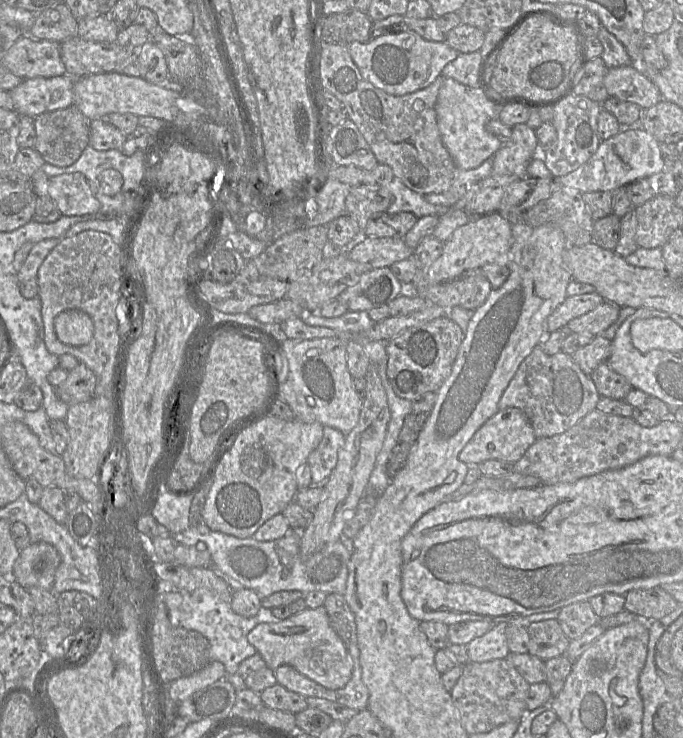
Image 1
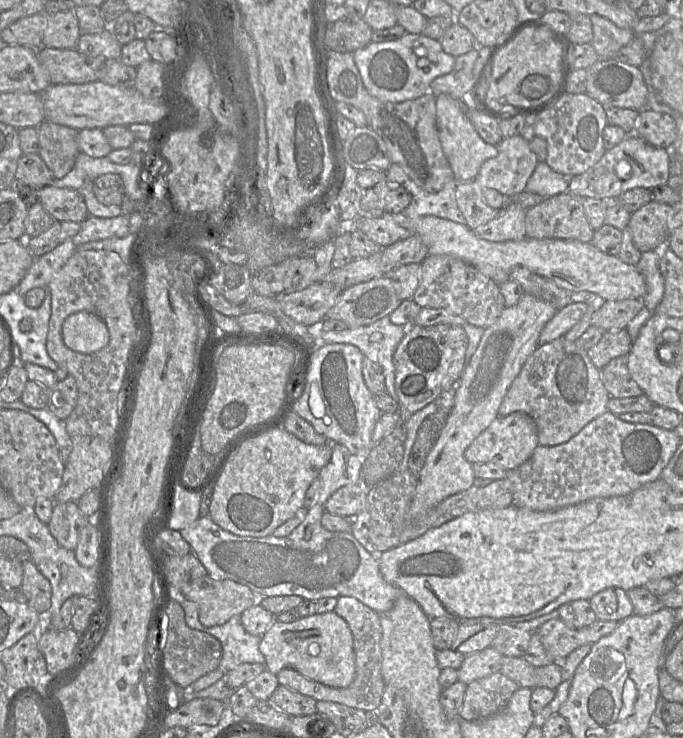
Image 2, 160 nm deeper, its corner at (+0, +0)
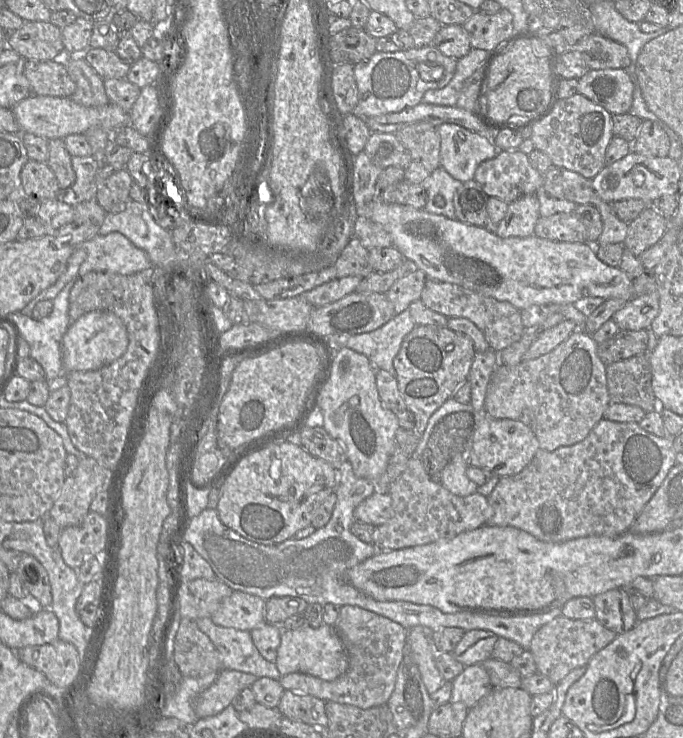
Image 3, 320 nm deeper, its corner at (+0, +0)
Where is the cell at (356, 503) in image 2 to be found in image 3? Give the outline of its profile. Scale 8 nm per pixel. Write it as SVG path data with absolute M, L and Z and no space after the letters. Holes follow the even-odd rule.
M376 490L354 510L355 521L379 526L393 516L392 500L384 490Z

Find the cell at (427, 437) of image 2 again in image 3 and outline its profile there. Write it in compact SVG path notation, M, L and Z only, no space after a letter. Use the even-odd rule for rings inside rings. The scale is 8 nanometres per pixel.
M466 411L448 414L437 422L430 434L426 446L419 453L418 458L431 479L439 481L441 472L456 454L461 452L468 453L471 436L475 426L473 414Z

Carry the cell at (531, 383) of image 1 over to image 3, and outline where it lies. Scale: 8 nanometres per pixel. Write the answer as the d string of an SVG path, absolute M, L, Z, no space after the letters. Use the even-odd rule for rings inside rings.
M576 330L555 349L538 358L521 361L514 366L498 365L488 384L484 408L496 419L518 420L534 432L539 448L553 451L584 440L592 428L603 418L610 403L607 389L606 364L597 354L598 344L592 335Z

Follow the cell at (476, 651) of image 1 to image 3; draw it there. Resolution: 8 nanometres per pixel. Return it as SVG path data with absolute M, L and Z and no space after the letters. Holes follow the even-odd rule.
M482 664L465 666L452 681L452 695L449 702L463 703L470 709L493 689L495 688Z

